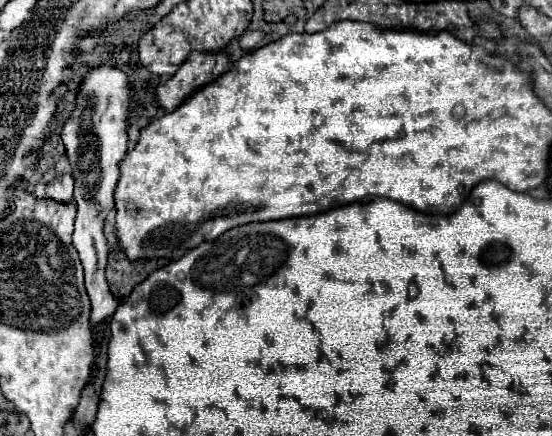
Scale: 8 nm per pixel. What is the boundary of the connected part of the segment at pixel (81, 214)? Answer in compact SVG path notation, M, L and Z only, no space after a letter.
M110 63L92 69L80 87L78 105L62 129L62 141L66 145L66 153L74 169L72 177L76 181L74 201L78 213L76 213L76 229L74 229L72 243L84 267L84 283L92 303L92 315L90 315L92 325L110 317L118 307L118 299L110 293L104 277L106 257L108 257L104 221L108 211L114 209L114 187L120 179L120 161L126 157L128 97L130 97L130 89L128 89L126 73L112 67Z

